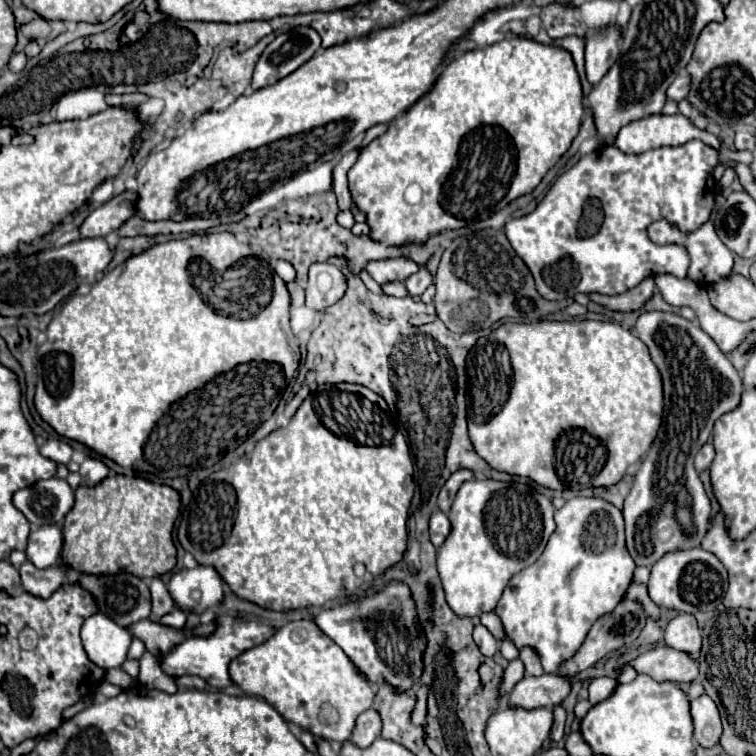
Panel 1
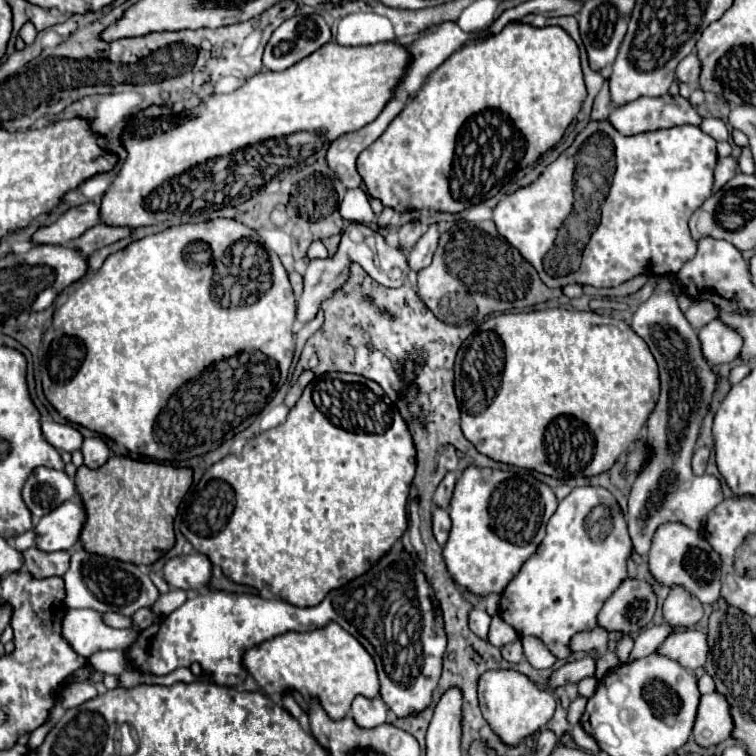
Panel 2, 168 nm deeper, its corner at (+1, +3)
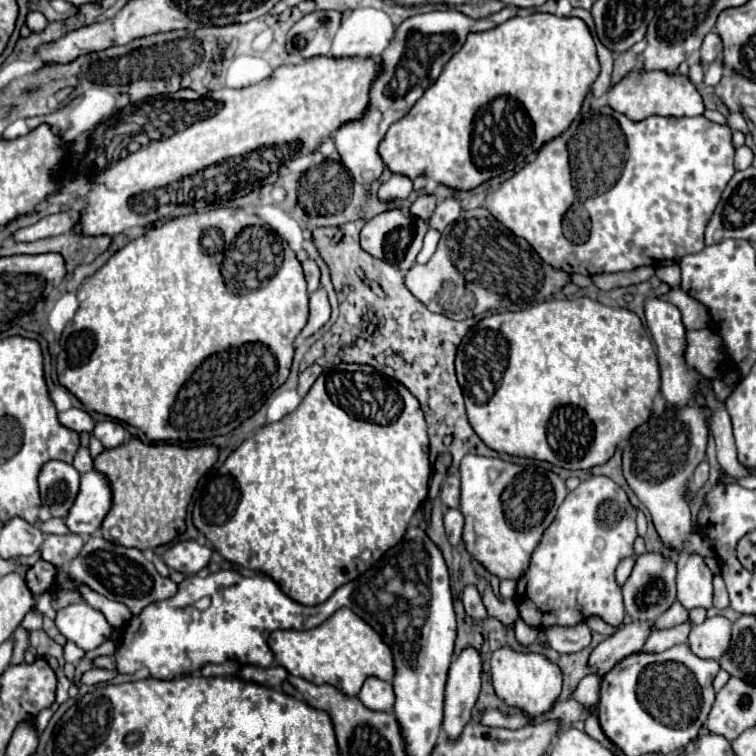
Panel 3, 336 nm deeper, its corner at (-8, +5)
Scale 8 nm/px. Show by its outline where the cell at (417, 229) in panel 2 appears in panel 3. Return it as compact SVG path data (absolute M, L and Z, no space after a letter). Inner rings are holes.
M419 195L413 203L411 203L411 209L409 213L415 215L415 217L421 217L425 221L429 221L431 213L435 211L435 205L437 205L437 197L435 195Z

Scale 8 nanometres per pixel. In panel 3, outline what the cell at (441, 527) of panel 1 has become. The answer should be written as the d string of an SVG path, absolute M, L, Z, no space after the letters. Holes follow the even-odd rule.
M447 509L445 513L445 531L451 545L463 543L461 531L463 531L463 513L459 509Z

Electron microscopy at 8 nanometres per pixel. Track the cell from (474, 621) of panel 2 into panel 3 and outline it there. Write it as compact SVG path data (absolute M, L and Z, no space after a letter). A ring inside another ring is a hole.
M467 585L463 589L463 607L465 607L465 613L469 617L473 617L475 621L481 621L487 617L487 611L485 611L485 605L481 601L481 593L477 591L475 585Z

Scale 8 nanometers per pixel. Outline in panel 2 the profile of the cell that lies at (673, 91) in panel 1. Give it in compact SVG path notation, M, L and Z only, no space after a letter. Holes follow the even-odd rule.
M690 53L676 67L676 81L678 83L688 83L690 87L694 87L698 83L698 75L700 75L700 61L694 53Z

